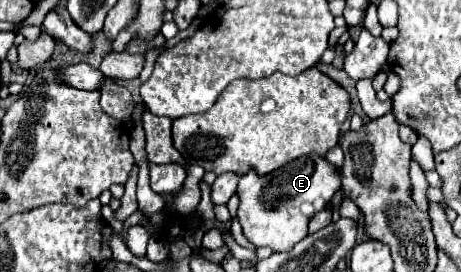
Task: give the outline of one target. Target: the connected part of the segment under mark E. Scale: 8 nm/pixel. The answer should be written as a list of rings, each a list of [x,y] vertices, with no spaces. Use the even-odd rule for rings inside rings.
[[[317,155],[299,157],[267,175],[259,175],[255,171],[245,173],[237,187],[241,201],[237,217],[245,237],[255,247],[269,247],[273,253],[291,251],[303,237],[309,235],[307,225],[311,217],[329,205],[339,185],[341,181],[337,169]]]

